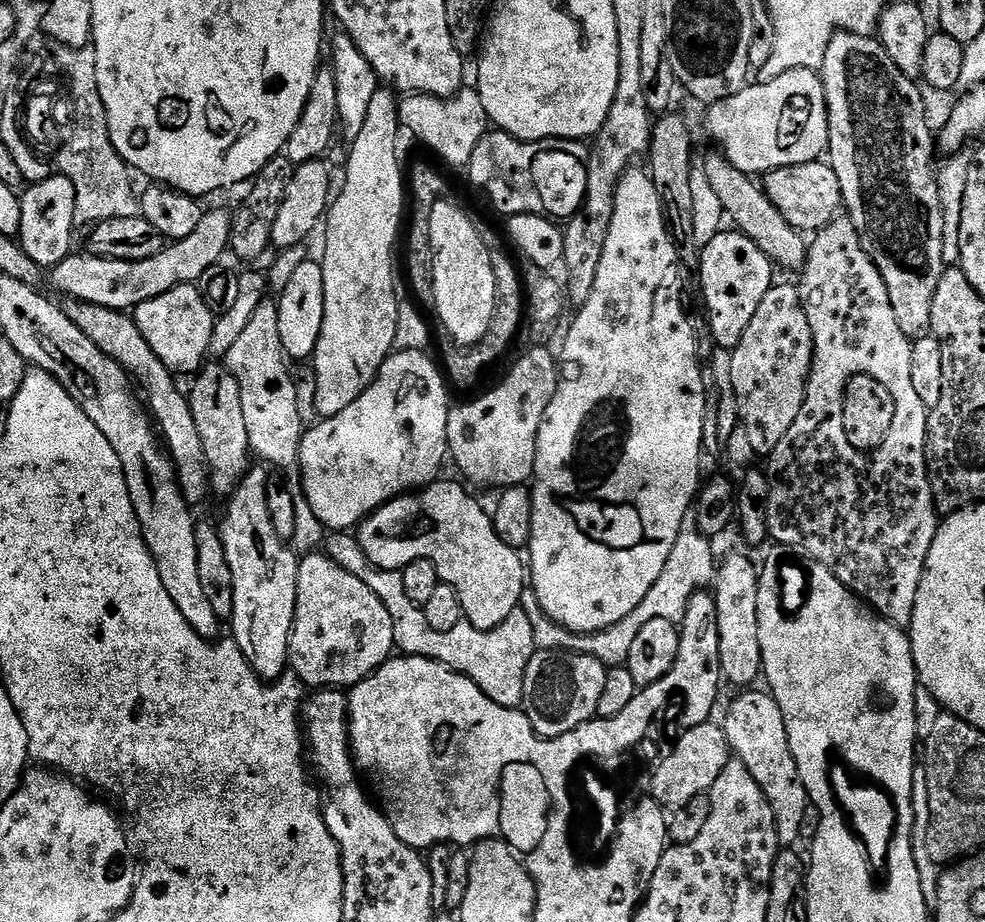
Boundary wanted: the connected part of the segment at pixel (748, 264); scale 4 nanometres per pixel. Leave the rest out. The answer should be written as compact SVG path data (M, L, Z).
M735 230L720 231L700 248L700 291L704 293L704 307L717 349L731 350L738 346L738 342L742 342L742 334L746 326L750 326L750 318L754 318L762 298L766 298L773 286L772 272L772 260L766 258L766 254L762 254L762 250L758 250L750 238Z

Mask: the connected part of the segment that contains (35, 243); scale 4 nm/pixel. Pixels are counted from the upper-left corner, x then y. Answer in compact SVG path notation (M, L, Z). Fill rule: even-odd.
M49 174L42 182L25 187L20 197L22 226L18 243L22 251L43 270L51 270L73 251L72 228L77 227L74 218L74 186L70 178Z

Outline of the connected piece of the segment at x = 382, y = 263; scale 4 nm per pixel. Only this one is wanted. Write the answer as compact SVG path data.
M379 90L371 99L370 108L367 111L366 122L363 123L362 130L359 131L358 138L350 144L352 153L348 156L348 169L344 172L344 185L339 185L338 191L335 193L334 199L331 201L330 207L326 213L326 225L328 229L324 232L324 257L322 263L324 265L324 321L322 322L322 330L318 338L318 346L316 352L310 361L312 372L315 373L317 380L317 414L320 418L329 416L337 416L342 414L342 410L346 410L346 406L350 406L361 396L364 391L370 387L376 375L380 373L380 367L384 365L385 360L392 355L395 346L395 327L398 326L398 310L401 301L396 298L396 280L392 277L392 247L396 244L396 235L401 235L402 224L400 228L400 215L406 212L406 176L400 173L400 156L396 153L396 143L402 137L402 125L400 123L400 105L398 96L392 90Z

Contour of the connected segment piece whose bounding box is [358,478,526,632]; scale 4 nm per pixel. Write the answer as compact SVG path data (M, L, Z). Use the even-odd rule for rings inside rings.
M445 478L437 479L435 482L419 490L413 490L407 494L396 496L394 499L389 500L388 503L380 507L377 512L372 512L369 516L364 517L358 525L358 539L369 562L371 562L374 567L381 568L382 570L394 570L395 572L398 572L415 560L429 560L430 562L434 562L434 566L440 569L441 581L446 582L450 586L454 586L454 590L460 596L462 610L464 611L464 620L483 632L486 630L494 630L498 626L502 626L502 622L506 622L506 618L510 618L510 614L515 608L520 607L520 599L522 598L522 594L526 587L526 564L522 559L521 553L517 551L517 549L506 546L506 542L502 542L502 538L498 538L498 534L492 525L491 515L486 511L486 508L484 512L483 506L463 488L465 485L463 483L460 483L461 485L455 484L452 480L444 479ZM464 555L472 556L472 564L466 565L465 568L456 561L456 556Z

